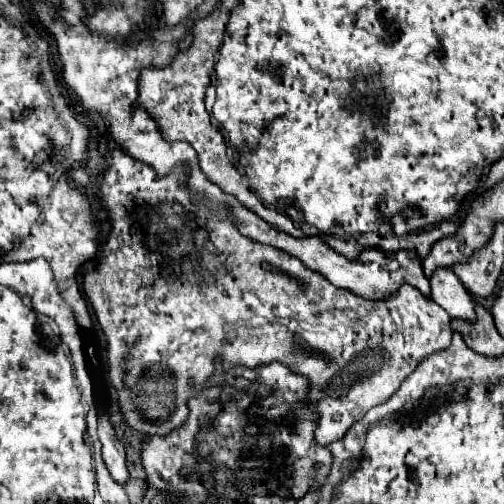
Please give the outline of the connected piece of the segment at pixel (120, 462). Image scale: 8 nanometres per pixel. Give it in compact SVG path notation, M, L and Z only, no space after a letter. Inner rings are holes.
M103 413L99 417L99 439L103 443L103 461L111 473L111 477L115 479L115 483L125 485L129 481L129 471L125 467L125 449L119 443L109 417Z

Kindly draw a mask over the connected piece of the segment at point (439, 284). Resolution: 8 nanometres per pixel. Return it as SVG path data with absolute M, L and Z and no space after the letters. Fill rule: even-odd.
M437 269L433 273L433 277L431 277L431 299L439 307L443 307L453 319L463 319L469 323L473 323L477 319L473 297L467 295L467 291L459 283L457 275L449 269Z

